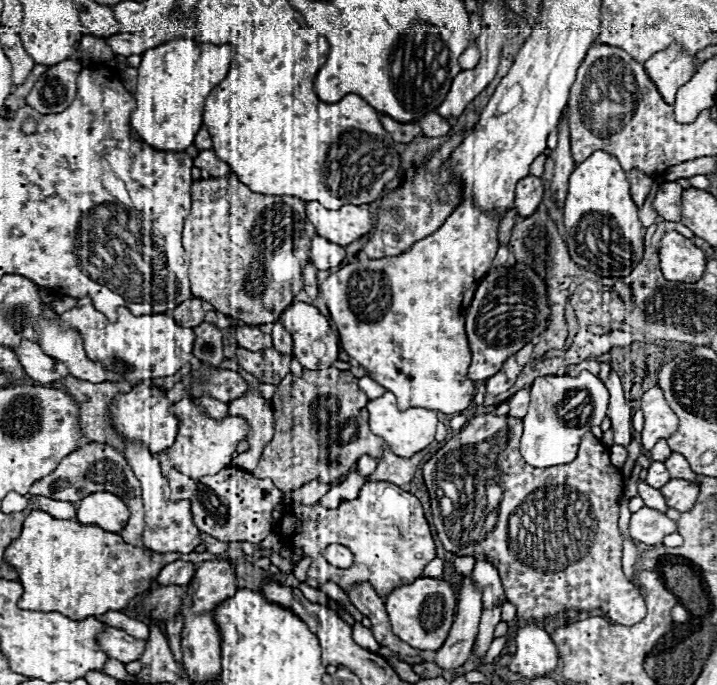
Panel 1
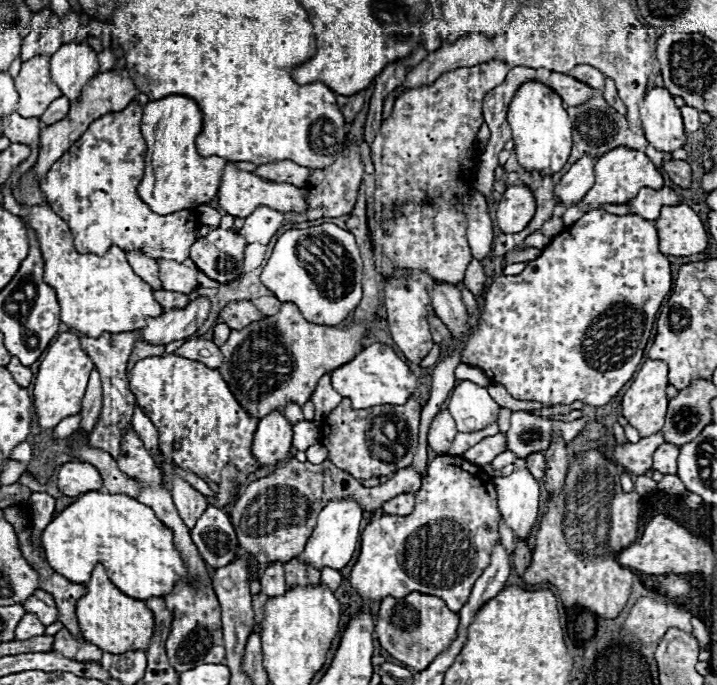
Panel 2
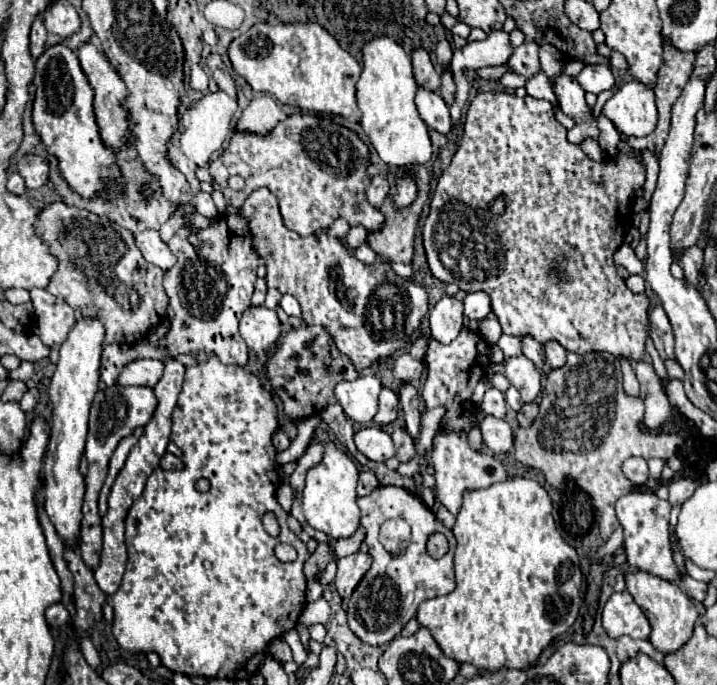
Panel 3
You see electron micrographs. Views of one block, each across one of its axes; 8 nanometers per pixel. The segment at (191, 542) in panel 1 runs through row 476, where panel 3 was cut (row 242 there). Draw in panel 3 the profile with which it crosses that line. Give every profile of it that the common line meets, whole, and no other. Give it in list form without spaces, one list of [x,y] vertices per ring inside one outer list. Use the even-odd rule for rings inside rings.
[[[144,230],[136,234],[136,244],[142,250],[142,256],[150,262],[160,266],[162,270],[168,270],[174,266],[174,254],[170,252],[168,244],[162,242],[160,234],[156,230]]]

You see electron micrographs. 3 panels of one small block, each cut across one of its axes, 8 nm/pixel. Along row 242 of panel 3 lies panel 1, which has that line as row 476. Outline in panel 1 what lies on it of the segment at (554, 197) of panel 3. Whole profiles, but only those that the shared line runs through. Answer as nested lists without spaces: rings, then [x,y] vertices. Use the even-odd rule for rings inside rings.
[[[480,414],[474,416],[460,434],[448,440],[446,446],[424,464],[424,480],[430,492],[434,528],[440,542],[446,550],[458,556],[472,556],[474,550],[476,554],[486,556],[498,568],[506,598],[518,608],[518,622],[542,622],[544,618],[570,608],[580,612],[600,608],[616,624],[638,624],[646,616],[646,604],[640,590],[622,572],[622,542],[618,532],[618,506],[624,488],[622,470],[612,466],[608,448],[592,432],[582,436],[580,452],[574,462],[548,468],[532,468],[522,460],[518,452],[520,436],[522,420]],[[490,484],[502,488],[502,498],[496,510],[496,522],[486,526],[484,522],[488,512],[482,510],[488,504],[486,486]],[[468,494],[474,494],[474,502],[478,506],[476,510],[468,508]],[[514,514],[520,516],[522,530],[518,526],[518,532],[510,534],[510,518]]]

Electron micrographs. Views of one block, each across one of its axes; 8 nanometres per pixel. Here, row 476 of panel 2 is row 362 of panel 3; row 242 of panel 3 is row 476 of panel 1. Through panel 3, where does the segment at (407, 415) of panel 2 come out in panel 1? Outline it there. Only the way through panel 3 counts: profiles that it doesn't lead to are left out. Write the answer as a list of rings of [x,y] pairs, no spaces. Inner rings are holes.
[[[326,368],[326,370],[304,370],[300,378],[288,374],[280,384],[276,394],[272,396],[274,408],[274,438],[266,444],[258,468],[252,472],[256,478],[270,478],[282,492],[298,490],[310,480],[322,480],[328,484],[338,484],[362,456],[372,456],[380,460],[384,450],[388,448],[382,438],[370,432],[368,428],[368,398],[356,386],[356,376],[346,370]]]

